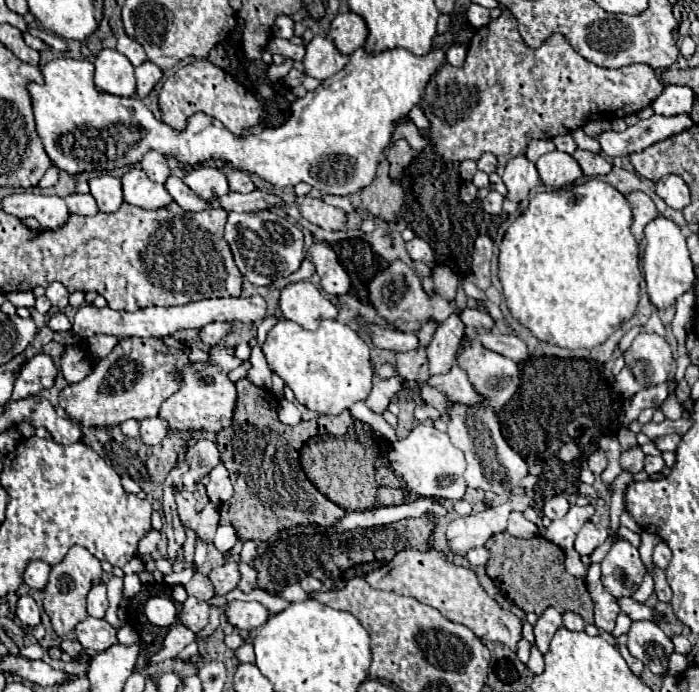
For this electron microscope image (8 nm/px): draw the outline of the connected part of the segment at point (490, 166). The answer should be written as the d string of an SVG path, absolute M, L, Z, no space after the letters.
M483 154L483 156L477 160L477 168L483 170L483 172L487 172L487 174L491 174L491 172L495 172L495 168L497 168L497 158L495 158L493 154Z

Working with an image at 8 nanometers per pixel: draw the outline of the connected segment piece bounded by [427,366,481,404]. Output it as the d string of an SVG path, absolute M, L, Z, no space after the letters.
M453 366L447 374L429 376L427 384L437 388L451 402L475 404L475 402L481 400L481 396L477 396L477 392L473 392L473 386L469 384L465 372L459 366Z

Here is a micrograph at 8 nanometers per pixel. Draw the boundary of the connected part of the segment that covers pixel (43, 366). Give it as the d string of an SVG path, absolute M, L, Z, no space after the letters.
M35 354L19 372L19 378L13 388L11 400L25 398L29 394L39 394L41 390L47 390L55 384L59 370L51 356L47 354Z

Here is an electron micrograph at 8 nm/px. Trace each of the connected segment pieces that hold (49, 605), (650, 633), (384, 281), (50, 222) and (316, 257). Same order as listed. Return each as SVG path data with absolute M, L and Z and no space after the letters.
M81 546L69 548L67 556L51 568L49 582L43 590L43 608L45 608L45 614L49 616L51 626L59 638L67 638L69 632L73 632L73 628L81 620L87 618L85 598L87 598L87 592L91 590L91 586L101 580L101 574L103 574L101 562Z
M637 620L627 632L629 652L649 666L655 674L667 672L667 658L673 652L673 642L651 620Z
M401 260L391 262L371 278L367 286L367 298L369 298L369 304L375 308L375 312L383 320L387 320L395 330L401 330L401 332L419 332L427 322L431 320L443 322L447 314L455 312L453 302L445 304L437 292L433 292L433 296L427 294L421 286L421 278L417 276L417 272Z
M21 192L21 194L9 194L5 200L1 200L1 210L7 214L13 214L17 218L37 218L43 230L49 228L59 228L65 224L69 210L63 198L59 196L41 196L41 194L31 194L31 192Z
M313 242L307 248L305 256L307 256L309 262L313 262L315 272L321 278L321 288L327 294L331 294L331 296L347 294L351 280L349 280L345 268L339 264L337 254L329 246L325 246L321 242Z

